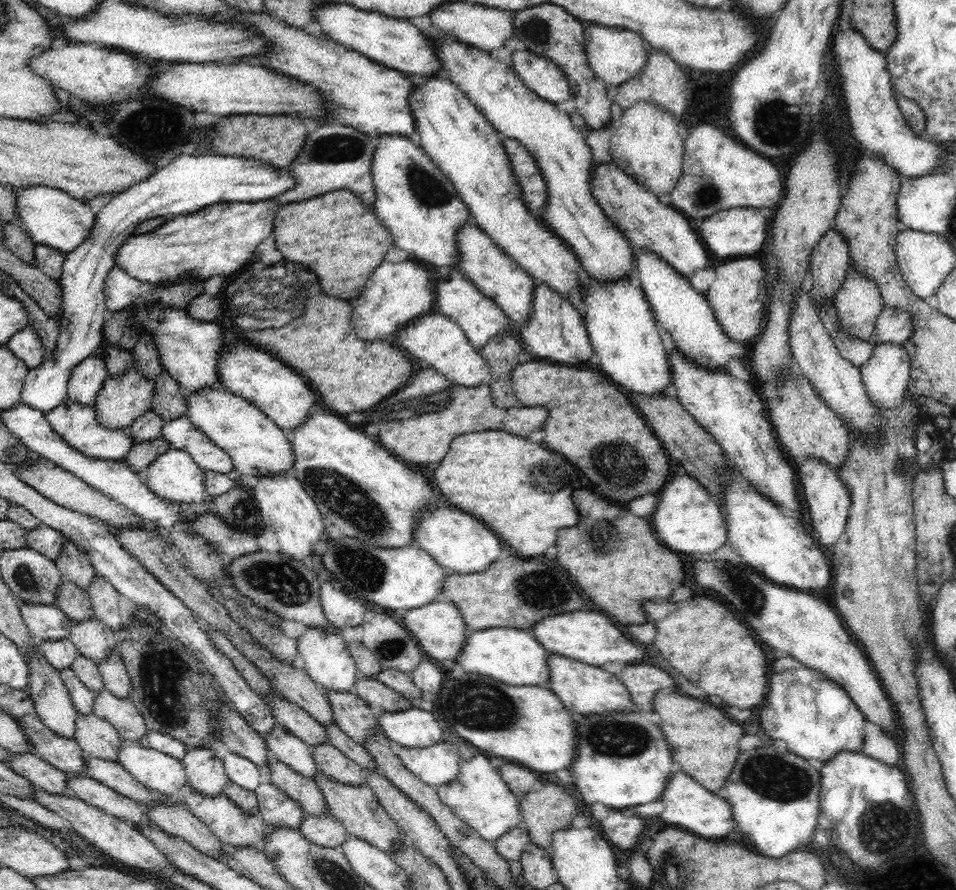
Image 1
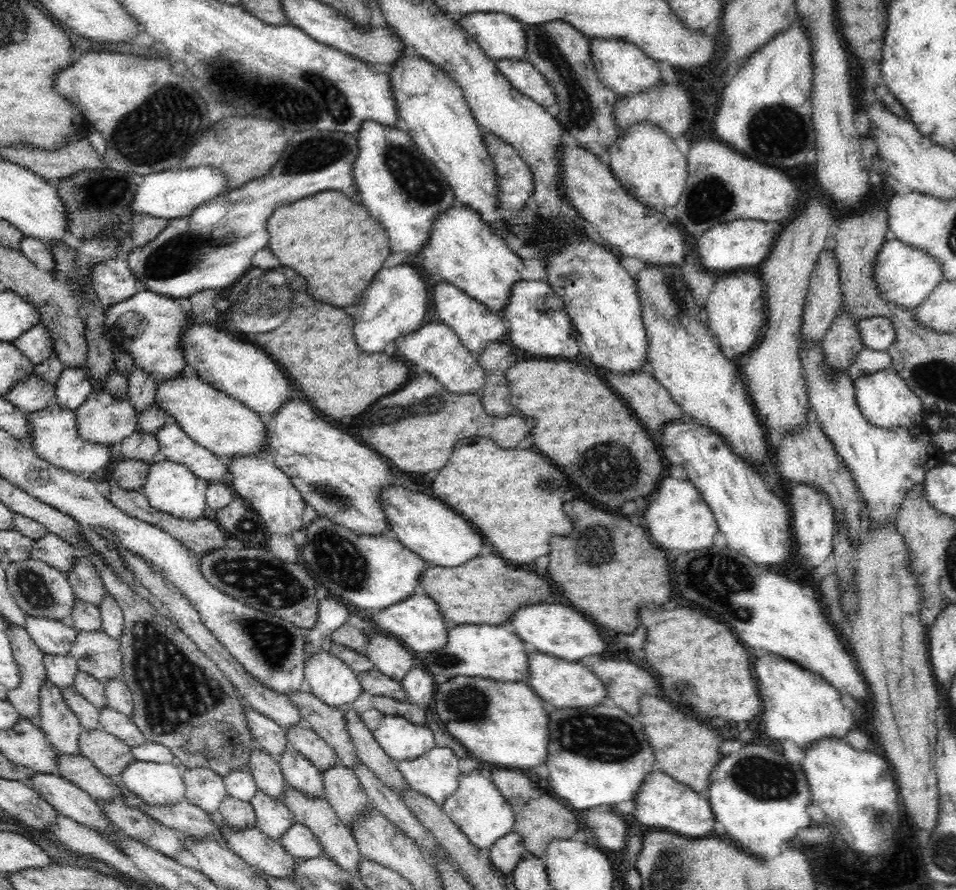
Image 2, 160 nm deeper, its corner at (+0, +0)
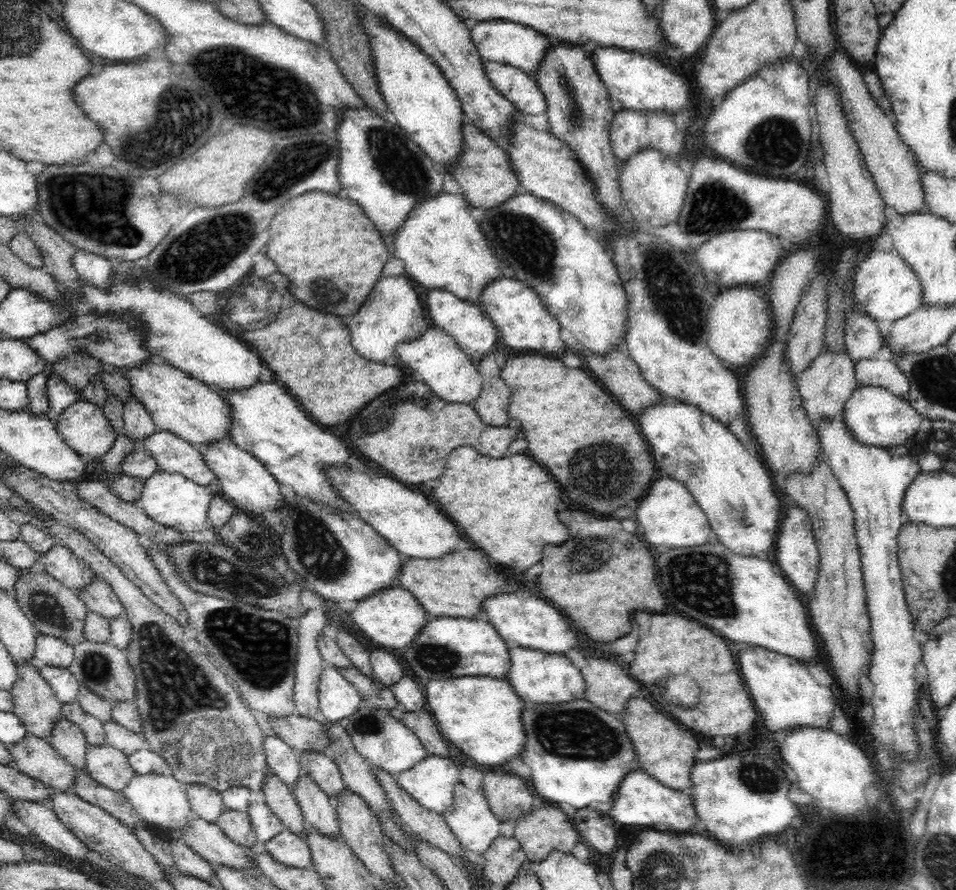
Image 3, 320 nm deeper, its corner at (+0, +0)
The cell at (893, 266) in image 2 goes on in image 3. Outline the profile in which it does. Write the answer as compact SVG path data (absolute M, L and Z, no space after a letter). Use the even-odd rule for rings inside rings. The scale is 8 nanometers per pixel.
M896 249L889 252L874 250L858 263L852 276L855 308L859 308L874 320L898 320L912 314L922 306L923 292L916 273L906 265L906 261L897 254Z

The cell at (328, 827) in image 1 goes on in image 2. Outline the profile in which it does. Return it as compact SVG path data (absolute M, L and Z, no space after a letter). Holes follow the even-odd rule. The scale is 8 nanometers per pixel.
M294 823L281 836L283 847L296 858L316 858L322 849L315 834L306 826Z

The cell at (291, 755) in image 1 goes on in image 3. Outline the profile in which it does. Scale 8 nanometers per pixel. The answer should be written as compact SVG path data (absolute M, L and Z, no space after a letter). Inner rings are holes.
M307 774L296 780L293 793L307 827L328 838L341 834L335 802Z

